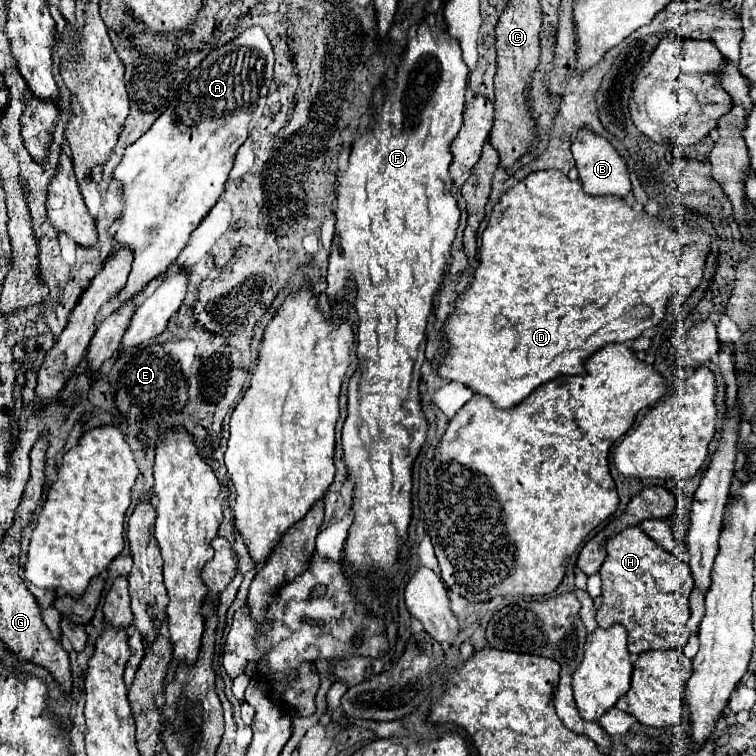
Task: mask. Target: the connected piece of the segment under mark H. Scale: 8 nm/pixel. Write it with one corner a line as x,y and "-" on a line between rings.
639,525
627,527
607,541
607,559
599,575
603,581
603,603
597,609
597,623
601,629
623,623
629,631
629,653
675,649
687,643
691,569
669,551
663,551

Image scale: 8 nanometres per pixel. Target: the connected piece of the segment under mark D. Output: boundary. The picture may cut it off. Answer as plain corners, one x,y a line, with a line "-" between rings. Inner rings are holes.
535,171
527,175
523,181
519,181
515,187
511,187
501,201
493,207
491,219
487,223
487,229
483,231
483,245
481,245
481,259
479,267
475,271
475,281
467,289
467,293
457,301
455,311
451,313
445,333
449,337
449,355
439,365
439,375
447,377
449,381
461,381
467,387
471,387
475,393
487,395
497,407
509,409
521,403
533,389
537,389
541,383
551,381
559,375
575,375
585,373
585,361
607,343
625,343
637,339
645,329
659,325
667,309
671,305
671,299
675,301
687,301
691,293
699,287
705,271
705,263
711,251
711,237
697,229
691,223
681,223
679,227
673,227
665,223
661,217
649,215
649,213
637,213
625,199
615,199
615,195
601,195
593,197
587,195
581,187
581,183
575,179
569,179
561,171
-
643,311
651,311
647,316

